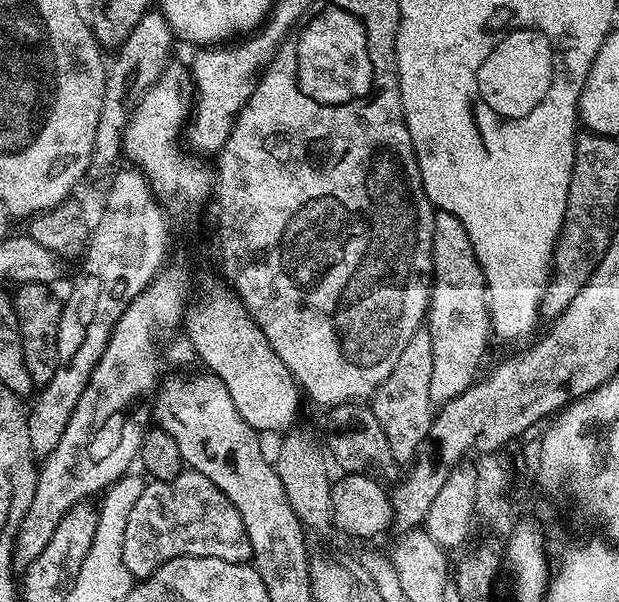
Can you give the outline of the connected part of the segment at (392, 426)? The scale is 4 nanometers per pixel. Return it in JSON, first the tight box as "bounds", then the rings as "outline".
{"bounds":[371,333,435,464],"outline":[[[418,333],[411,337],[411,341],[407,341],[407,349],[399,353],[399,361],[395,361],[389,376],[376,387],[371,396],[374,424],[385,434],[388,454],[401,463],[408,464],[416,460],[421,442],[430,438],[435,418],[435,403],[430,399],[432,372],[431,337],[427,333]]]}

